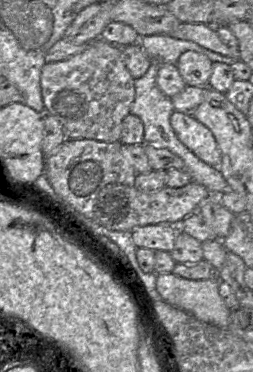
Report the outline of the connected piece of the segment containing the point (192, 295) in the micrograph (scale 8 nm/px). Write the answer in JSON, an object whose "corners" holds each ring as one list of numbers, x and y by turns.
{"corners":[[172,273,158,274,156,290,162,300,197,320,228,328,230,309,219,295,220,280,189,280]]}

